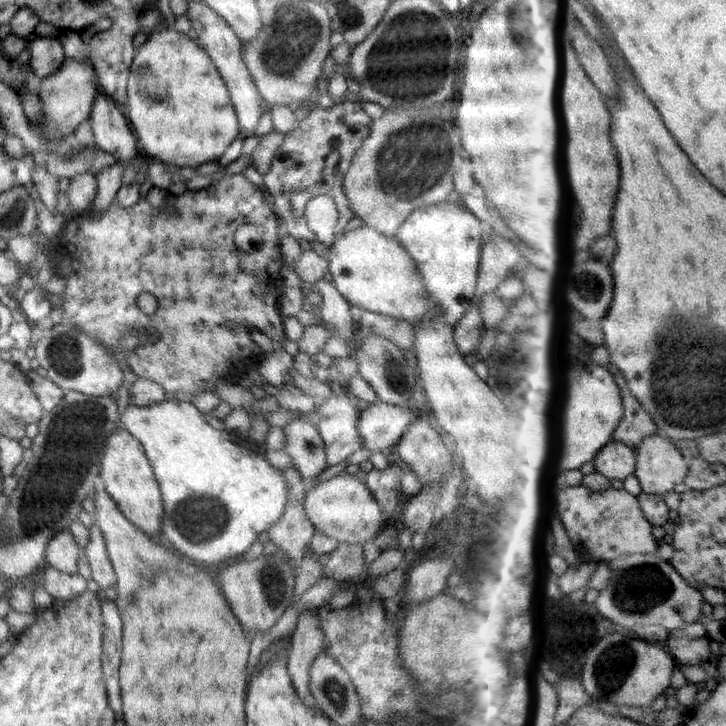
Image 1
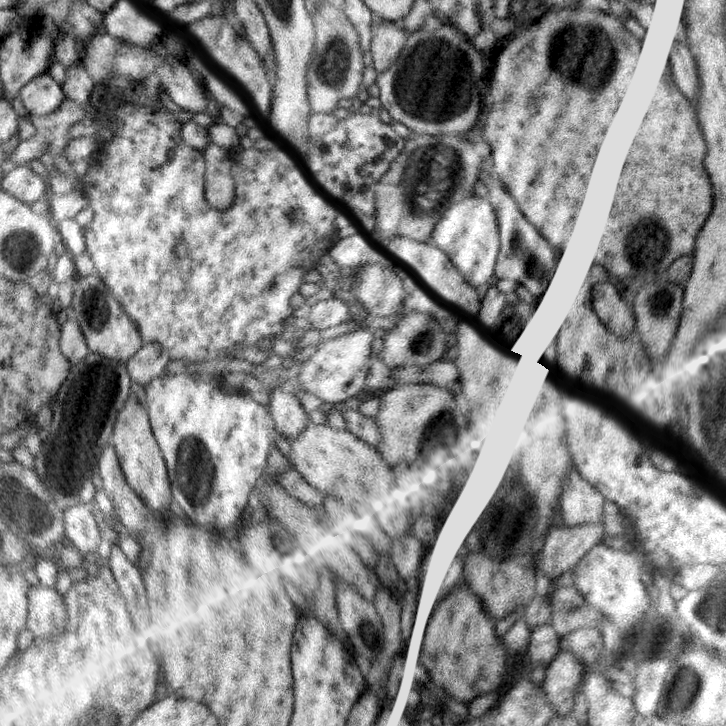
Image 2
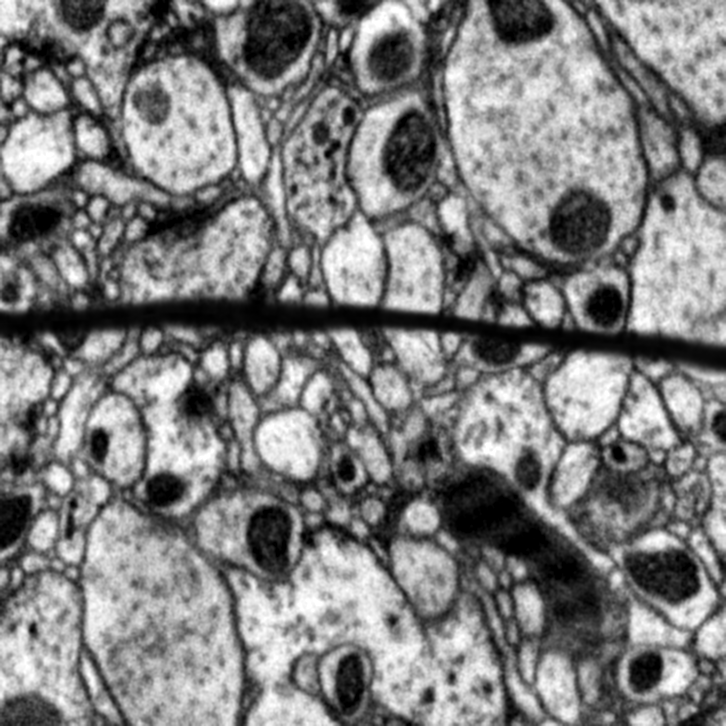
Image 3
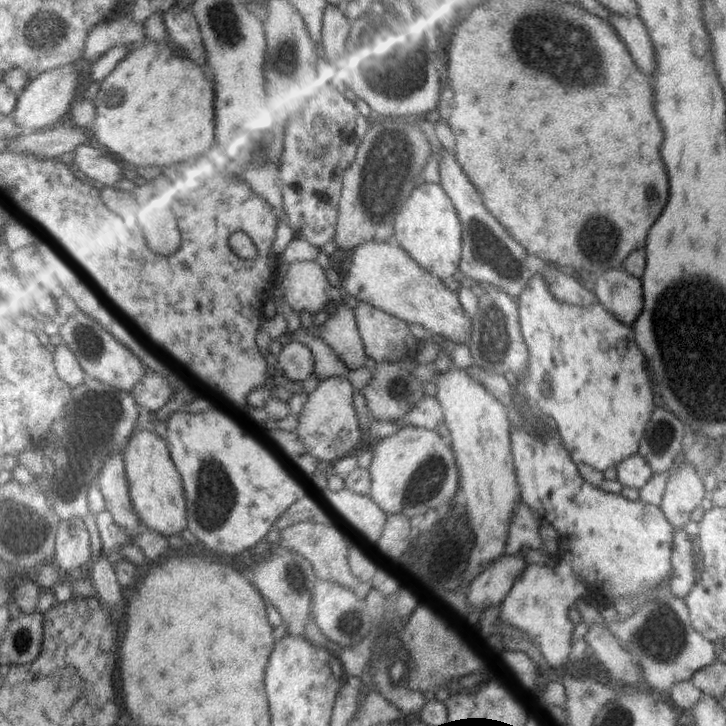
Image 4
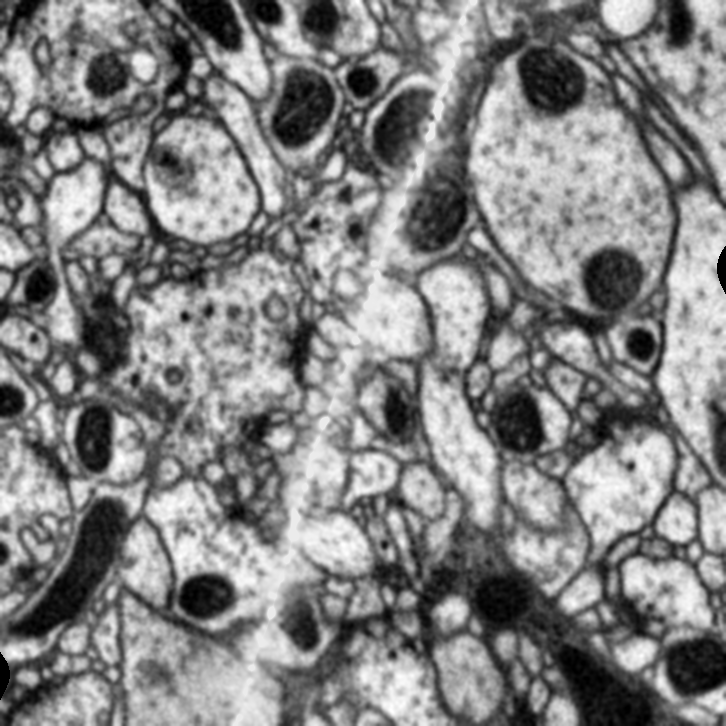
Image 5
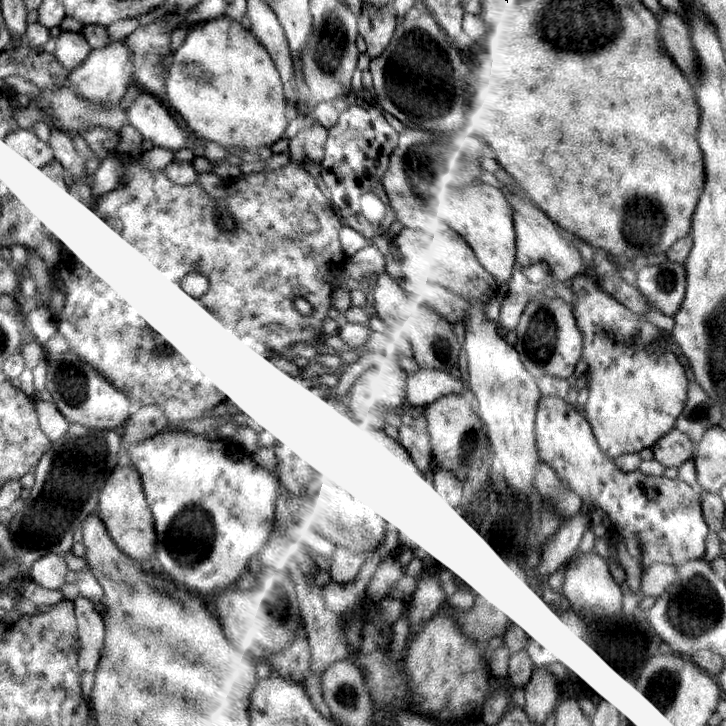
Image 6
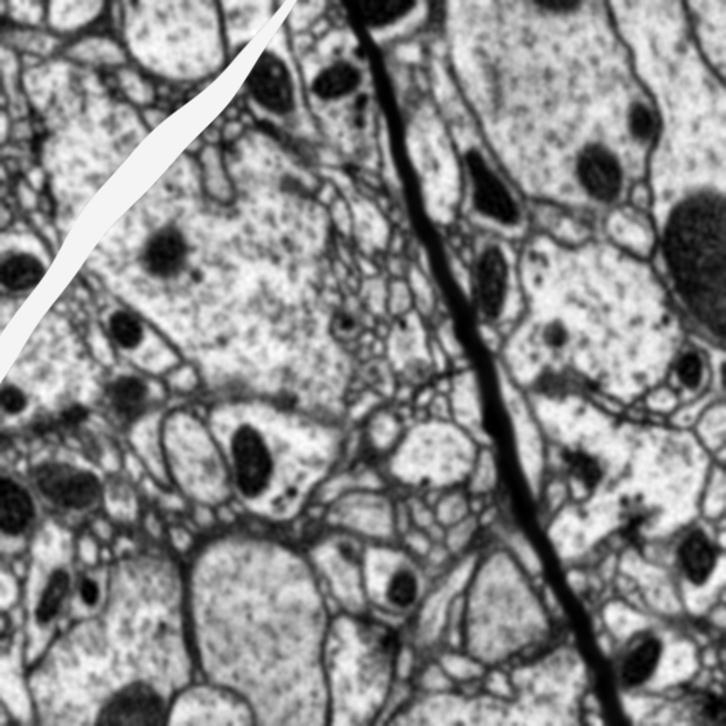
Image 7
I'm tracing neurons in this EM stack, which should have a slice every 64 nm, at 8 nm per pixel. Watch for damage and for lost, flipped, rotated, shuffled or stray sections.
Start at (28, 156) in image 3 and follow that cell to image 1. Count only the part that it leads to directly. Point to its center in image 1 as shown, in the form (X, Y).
(66, 100)

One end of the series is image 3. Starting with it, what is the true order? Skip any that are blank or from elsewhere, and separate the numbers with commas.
3, 5, 1, 6, 2, 4, 7

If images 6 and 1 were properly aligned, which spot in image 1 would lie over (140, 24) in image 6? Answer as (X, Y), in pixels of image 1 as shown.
(104, 29)

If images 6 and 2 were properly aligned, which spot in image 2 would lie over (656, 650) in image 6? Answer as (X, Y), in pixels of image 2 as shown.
(685, 640)

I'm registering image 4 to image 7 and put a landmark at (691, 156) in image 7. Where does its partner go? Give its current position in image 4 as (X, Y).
(694, 234)

